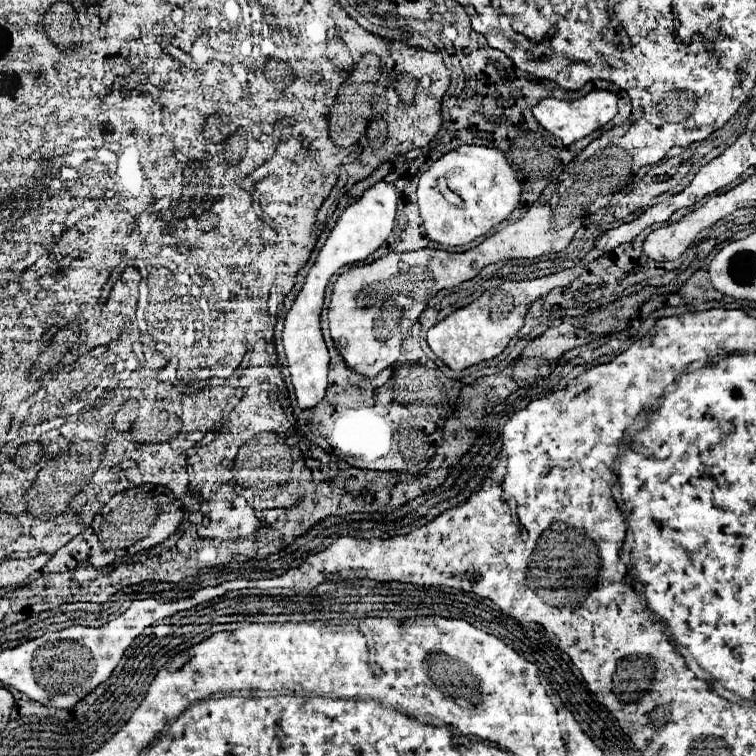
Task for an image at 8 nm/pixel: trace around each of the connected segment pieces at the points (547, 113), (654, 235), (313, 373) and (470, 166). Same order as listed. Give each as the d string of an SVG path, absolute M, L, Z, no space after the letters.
M591 91L575 101L559 101L559 99L543 99L533 107L533 117L545 127L549 133L559 137L565 145L575 143L581 137L597 131L605 123L609 123L617 115L617 95L611 91Z
M719 195L705 205L685 215L679 223L659 227L649 233L643 245L643 255L653 261L675 261L685 253L695 235L719 221Z
M377 183L371 189L363 193L363 197L349 205L333 231L329 233L315 265L311 267L303 289L299 291L291 311L287 313L285 319L285 329L283 329L283 347L287 353L287 363L291 371L291 381L295 387L297 403L301 409L311 409L315 407L327 391L327 371L329 371L329 351L321 335L321 309L323 309L323 297L325 297L325 287L329 279L345 265L365 261L371 253L375 253L391 235L393 223L395 223L395 211L397 211L397 193L393 185L389 183Z
M461 145L421 175L417 197L423 227L431 241L441 245L467 245L513 213L519 205L521 183L499 149Z

